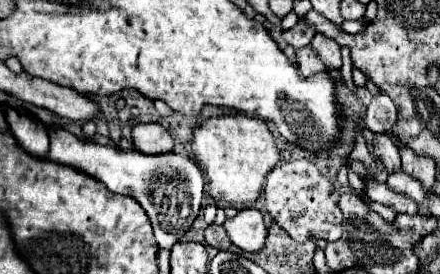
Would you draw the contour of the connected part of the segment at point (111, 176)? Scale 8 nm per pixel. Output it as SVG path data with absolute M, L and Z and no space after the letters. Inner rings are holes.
M50 127L48 135L50 135L50 151L46 159L52 159L62 165L72 165L88 175L94 175L98 181L106 183L106 187L114 193L132 195L148 213L156 241L162 249L170 249L174 243L178 243L180 237L194 223L200 211L204 177L198 165L190 157L182 157L176 153L144 155L140 151L128 151L128 153L114 151L108 145L98 145L94 141L80 141L76 135L72 135L62 127ZM164 183L176 183L172 185L172 195L164 195Z

